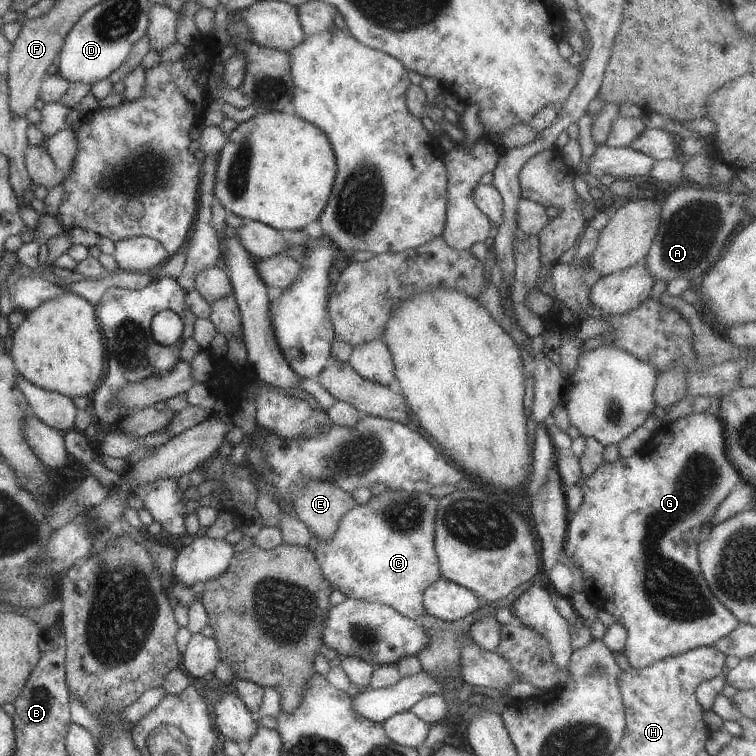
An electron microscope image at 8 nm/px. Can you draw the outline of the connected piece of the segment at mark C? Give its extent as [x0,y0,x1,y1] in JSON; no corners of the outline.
[310,490,441,619]

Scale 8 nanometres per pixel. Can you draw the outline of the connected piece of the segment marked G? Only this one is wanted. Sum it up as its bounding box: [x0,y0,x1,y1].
[563,410,742,668]

